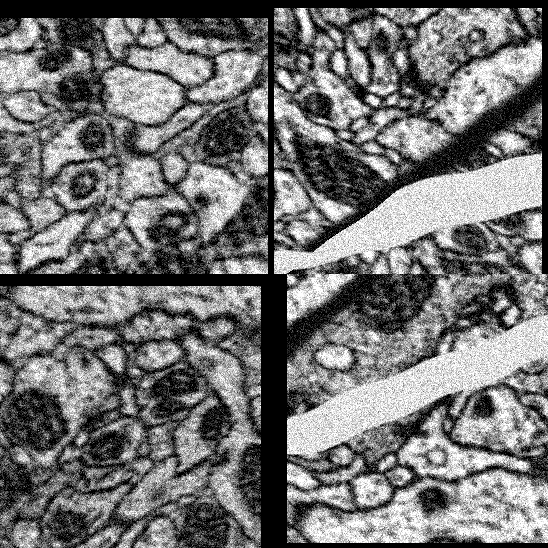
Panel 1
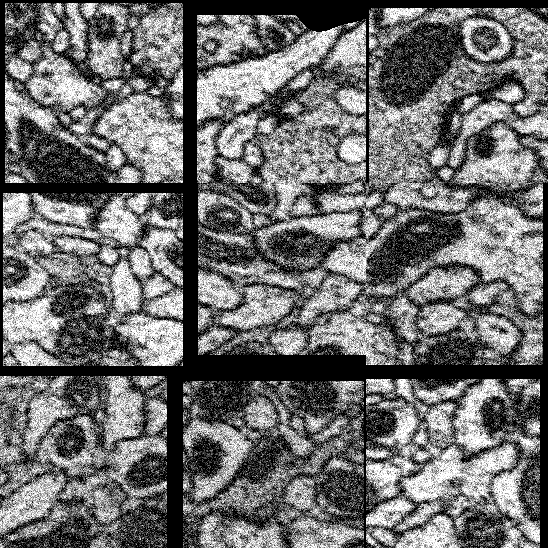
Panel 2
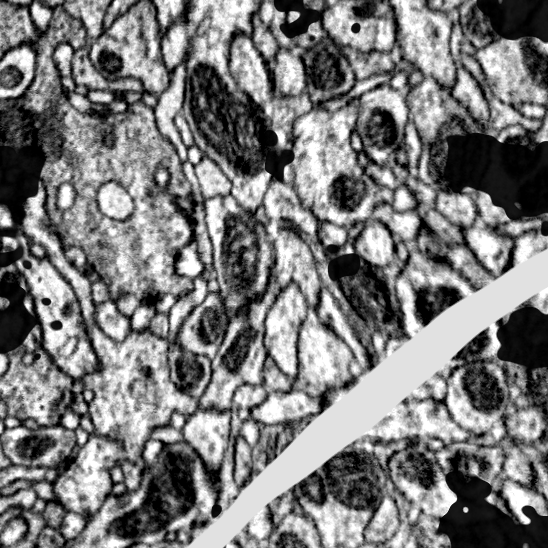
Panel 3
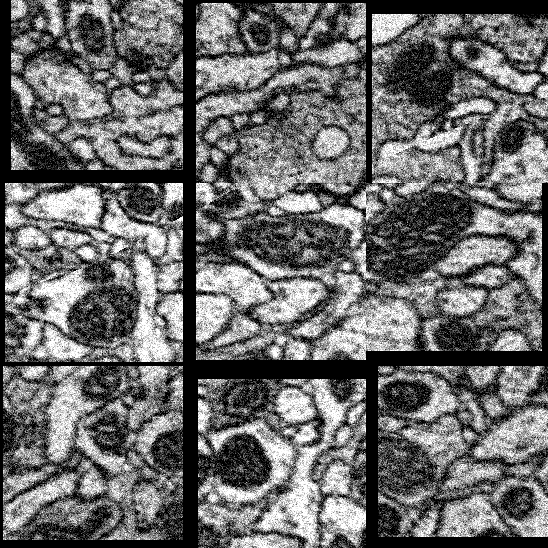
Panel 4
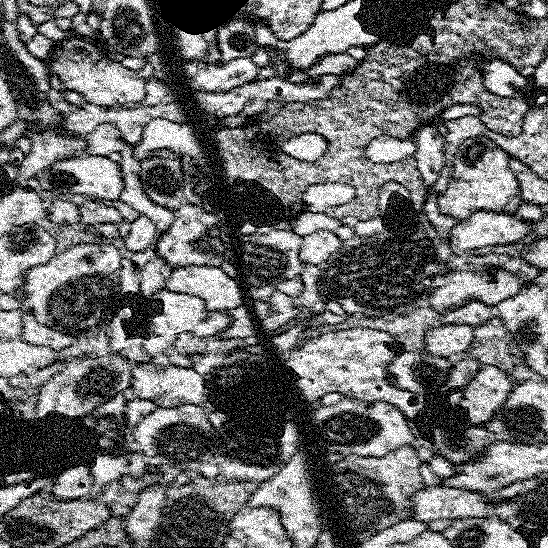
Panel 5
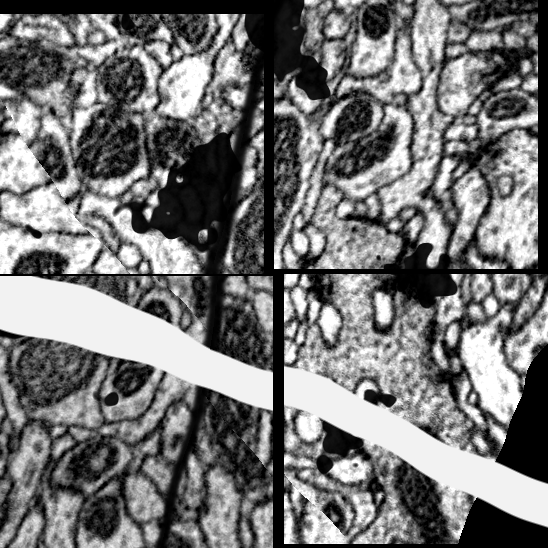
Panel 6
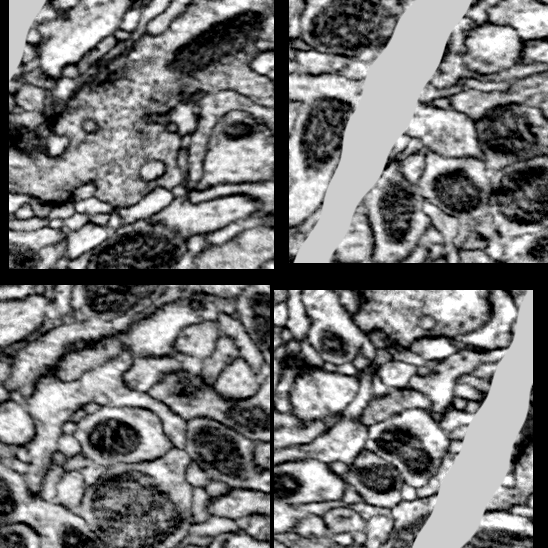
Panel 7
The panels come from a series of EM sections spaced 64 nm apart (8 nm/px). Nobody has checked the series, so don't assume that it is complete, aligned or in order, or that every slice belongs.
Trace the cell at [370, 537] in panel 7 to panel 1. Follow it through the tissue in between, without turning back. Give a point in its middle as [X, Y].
[401, 262]

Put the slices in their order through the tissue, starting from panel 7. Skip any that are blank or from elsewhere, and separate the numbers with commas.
7, 6, 5, 4, 3, 2, 1

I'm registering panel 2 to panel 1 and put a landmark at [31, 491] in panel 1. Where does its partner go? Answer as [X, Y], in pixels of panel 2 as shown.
[305, 452]

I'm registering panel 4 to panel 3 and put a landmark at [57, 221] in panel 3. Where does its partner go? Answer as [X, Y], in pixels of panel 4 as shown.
[312, 88]

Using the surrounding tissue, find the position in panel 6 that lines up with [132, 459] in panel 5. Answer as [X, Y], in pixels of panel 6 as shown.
[117, 40]

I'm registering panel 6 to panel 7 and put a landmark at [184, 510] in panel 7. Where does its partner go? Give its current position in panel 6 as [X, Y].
[42, 414]

